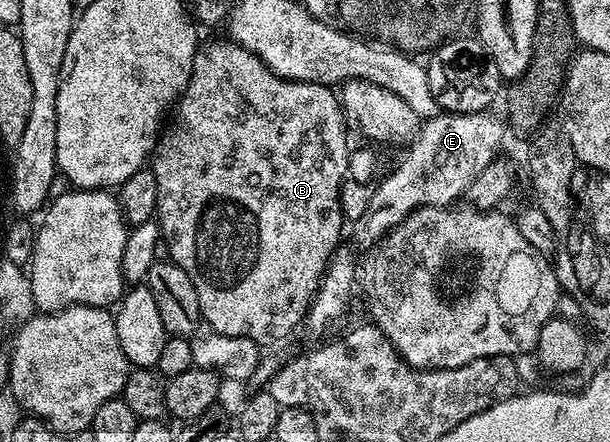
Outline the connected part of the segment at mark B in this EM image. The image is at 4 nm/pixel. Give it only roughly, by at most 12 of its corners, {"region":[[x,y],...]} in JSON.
{"region":[[199,45],[152,155],[202,322],[303,325],[344,219],[329,85]]}

